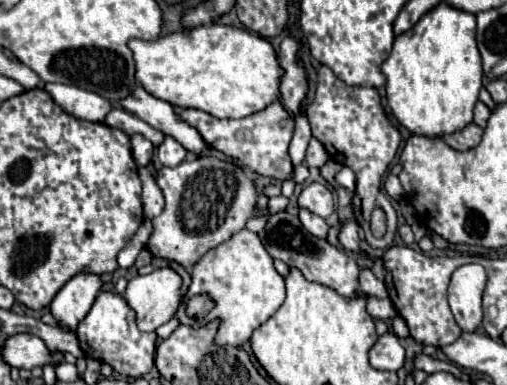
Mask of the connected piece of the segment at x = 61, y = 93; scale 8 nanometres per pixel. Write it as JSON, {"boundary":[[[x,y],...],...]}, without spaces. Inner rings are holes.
{"boundary":[[[45,84],[45,90],[53,96],[53,100],[65,108],[71,116],[77,116],[79,120],[93,120],[103,122],[107,112],[111,110],[109,100],[97,96],[95,92],[87,92],[77,86],[69,84]]]}

